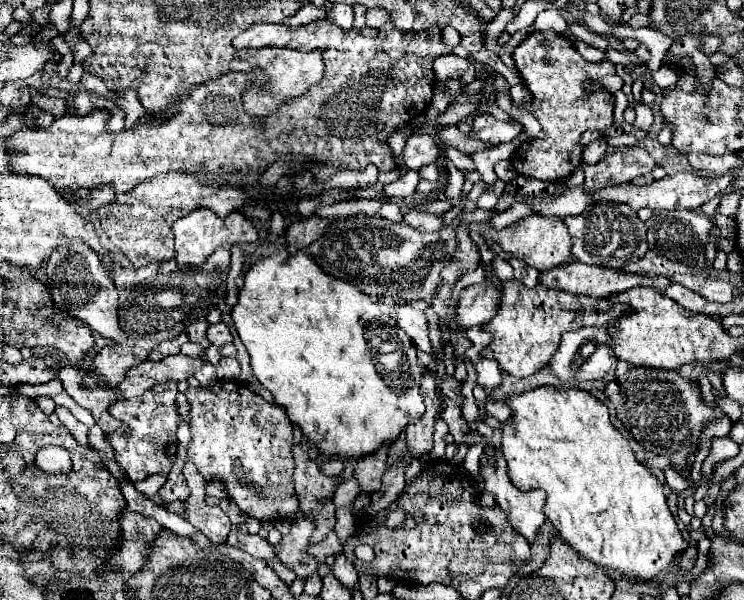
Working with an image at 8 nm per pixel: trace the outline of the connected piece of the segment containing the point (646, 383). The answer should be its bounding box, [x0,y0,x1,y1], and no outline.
[606,367,720,481]

